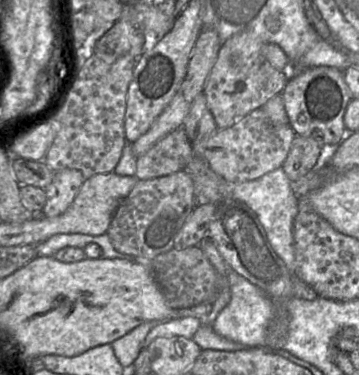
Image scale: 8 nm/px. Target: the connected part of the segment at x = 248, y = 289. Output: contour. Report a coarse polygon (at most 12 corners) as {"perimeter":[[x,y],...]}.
{"perimeter":[[230,267],[231,298],[211,326],[256,347],[266,340],[270,303]]}

